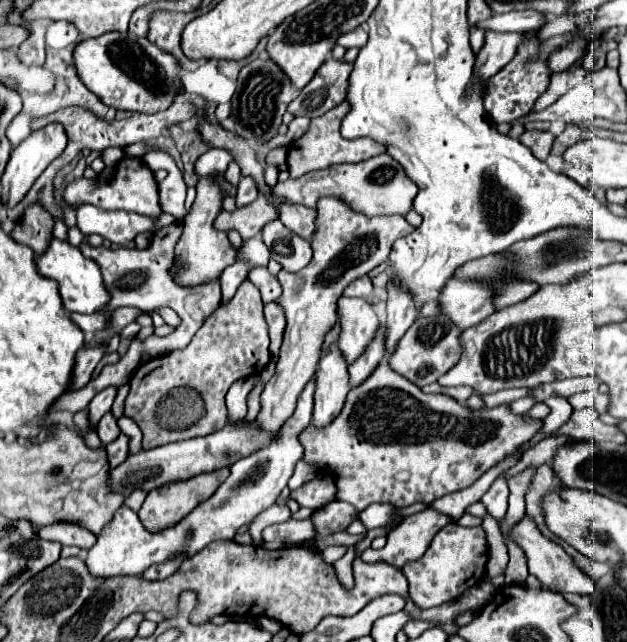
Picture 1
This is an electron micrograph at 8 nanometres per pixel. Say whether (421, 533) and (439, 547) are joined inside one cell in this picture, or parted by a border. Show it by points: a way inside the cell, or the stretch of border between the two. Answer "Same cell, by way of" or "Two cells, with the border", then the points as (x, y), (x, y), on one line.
Two cells, with the border (401, 569), (406, 562), (417, 560), (424, 554), (436, 532), (453, 522)

